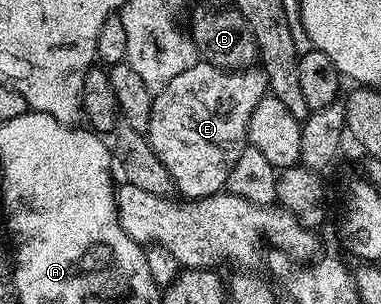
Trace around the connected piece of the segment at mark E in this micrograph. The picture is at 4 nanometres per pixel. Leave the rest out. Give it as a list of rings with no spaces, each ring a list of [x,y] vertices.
[[[199,61],[192,69],[184,69],[180,77],[172,77],[172,81],[168,81],[168,85],[154,95],[152,117],[144,134],[150,140],[156,157],[160,157],[160,165],[168,169],[174,190],[183,200],[212,197],[225,188],[232,165],[236,165],[240,153],[248,146],[248,121],[256,105],[260,105],[267,95],[266,75],[261,66],[225,71],[205,61]]]

